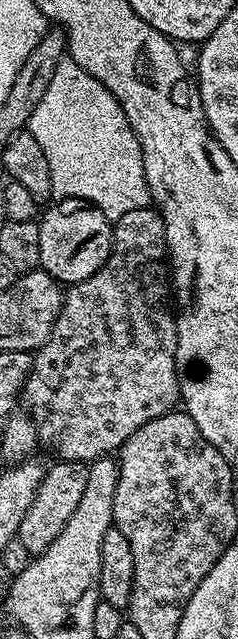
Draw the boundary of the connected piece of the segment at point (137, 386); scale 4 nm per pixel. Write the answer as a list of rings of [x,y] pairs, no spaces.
[[[148,207],[137,211],[128,211],[113,223],[113,247],[109,259],[96,273],[89,275],[81,283],[70,286],[64,292],[63,306],[59,308],[57,319],[53,323],[53,331],[49,339],[34,354],[31,362],[31,374],[27,376],[27,384],[23,386],[22,396],[27,397],[26,408],[31,414],[31,421],[35,424],[35,431],[40,442],[43,441],[61,461],[81,461],[90,463],[98,457],[114,454],[137,431],[137,427],[145,427],[149,419],[157,419],[161,415],[172,412],[180,404],[179,376],[177,375],[177,316],[173,308],[173,274],[169,268],[169,254],[167,252],[167,236],[163,215],[158,209]]]

